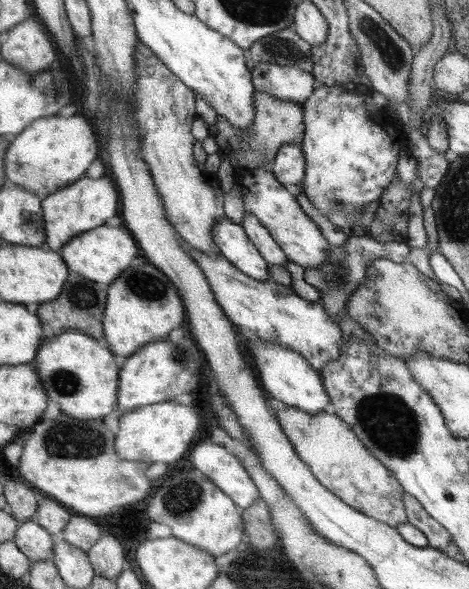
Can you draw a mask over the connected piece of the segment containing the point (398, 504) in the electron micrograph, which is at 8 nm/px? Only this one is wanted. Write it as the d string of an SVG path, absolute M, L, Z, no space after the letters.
M292 406L274 411L284 433L296 447L296 453L333 494L349 506L379 522L388 523L389 526L396 527L408 522L403 499L404 487L392 471L361 442L360 437L340 415L333 411L309 414Z

